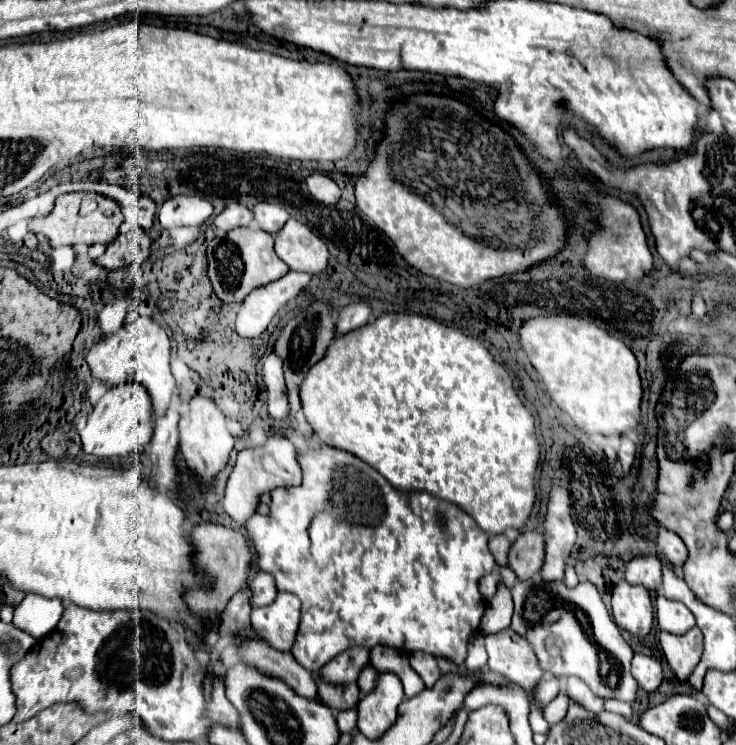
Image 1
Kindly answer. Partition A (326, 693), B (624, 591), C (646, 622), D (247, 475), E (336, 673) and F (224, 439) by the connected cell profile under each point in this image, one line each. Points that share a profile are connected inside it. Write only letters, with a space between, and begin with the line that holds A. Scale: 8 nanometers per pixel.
A
B C
D
E
F

